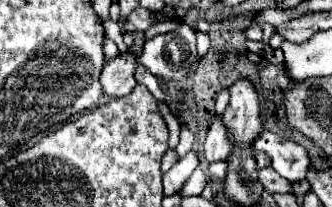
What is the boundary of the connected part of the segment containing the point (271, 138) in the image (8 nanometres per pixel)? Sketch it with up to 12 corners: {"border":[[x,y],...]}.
{"border":[[263,130],[253,142],[285,178],[305,180],[307,150]]}

